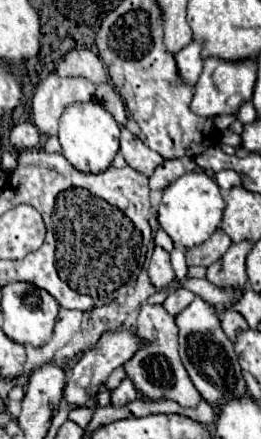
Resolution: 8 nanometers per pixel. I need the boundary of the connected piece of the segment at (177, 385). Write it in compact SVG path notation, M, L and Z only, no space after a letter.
M141 305L137 319L137 337L141 339L135 355L123 365L127 379L133 381L135 389L141 391L147 399L171 399L181 407L197 407L201 401L199 391L189 379L181 357L177 353L177 325L175 319L163 309L163 305Z

